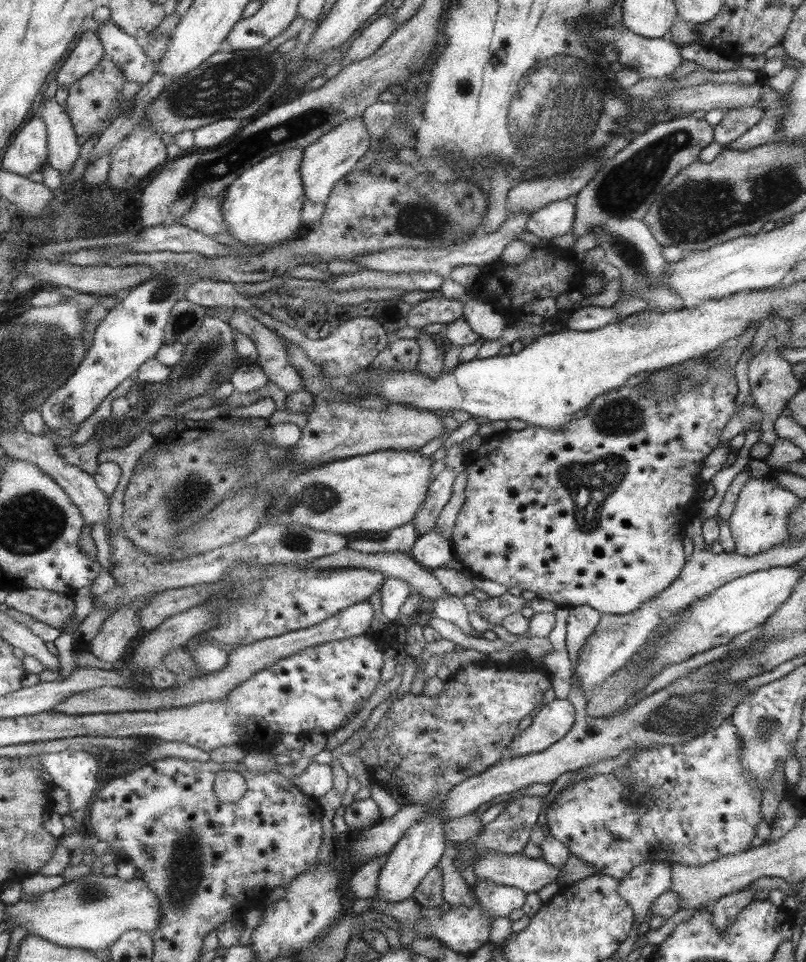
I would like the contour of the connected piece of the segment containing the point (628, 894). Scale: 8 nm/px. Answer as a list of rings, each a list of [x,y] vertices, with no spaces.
[[[647,861],[634,866],[619,881],[617,893],[633,908],[637,918],[635,922],[641,924],[653,901],[671,887],[670,865]]]

